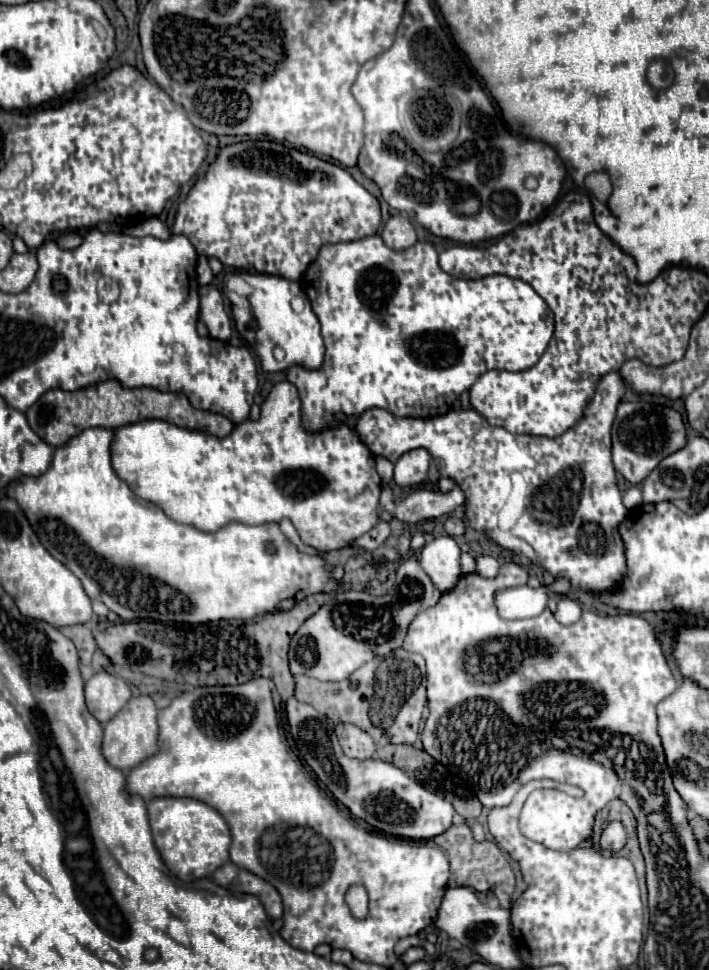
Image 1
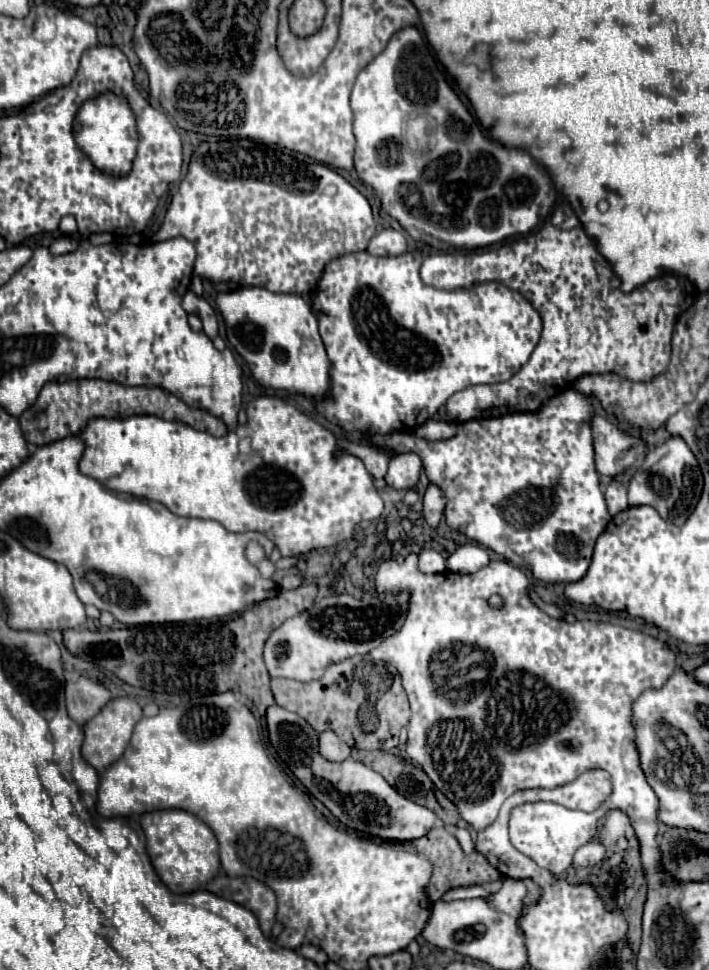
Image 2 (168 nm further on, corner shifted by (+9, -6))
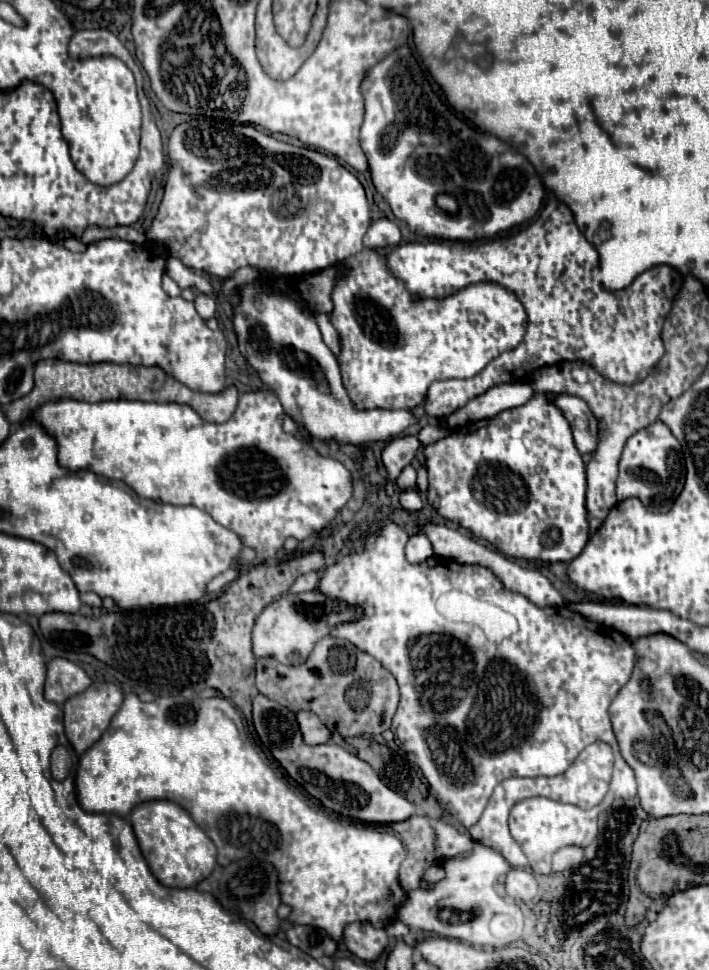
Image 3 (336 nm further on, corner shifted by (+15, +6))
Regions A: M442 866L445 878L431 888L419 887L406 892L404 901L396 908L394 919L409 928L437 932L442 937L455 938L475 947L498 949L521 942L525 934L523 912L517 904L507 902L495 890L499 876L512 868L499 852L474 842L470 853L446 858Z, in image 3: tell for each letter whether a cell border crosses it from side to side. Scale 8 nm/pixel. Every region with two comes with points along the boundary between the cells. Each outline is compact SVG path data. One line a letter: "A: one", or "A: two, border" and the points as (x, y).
A: one

